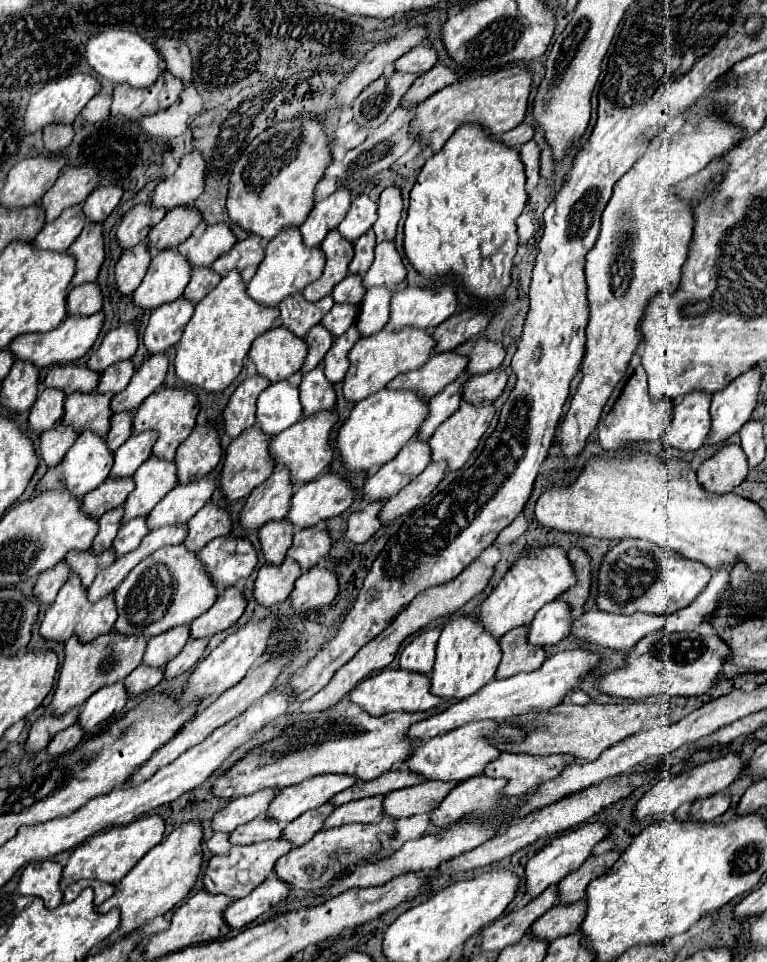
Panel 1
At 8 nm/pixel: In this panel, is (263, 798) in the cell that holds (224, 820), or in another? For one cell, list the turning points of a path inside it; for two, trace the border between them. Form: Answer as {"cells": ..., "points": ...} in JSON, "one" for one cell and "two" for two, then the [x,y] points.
{"cells":"one","points":[[240,806]]}

